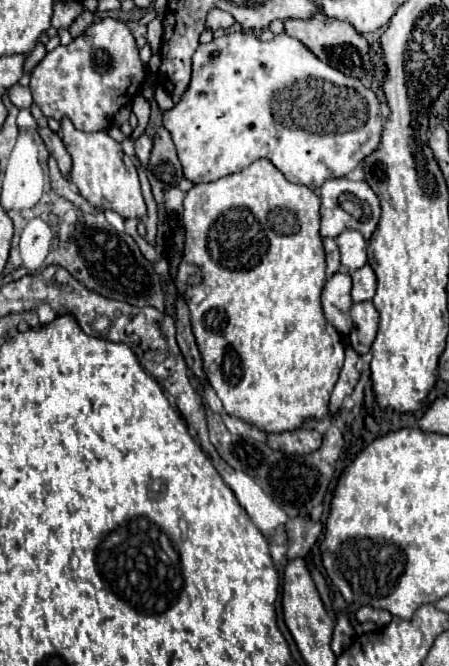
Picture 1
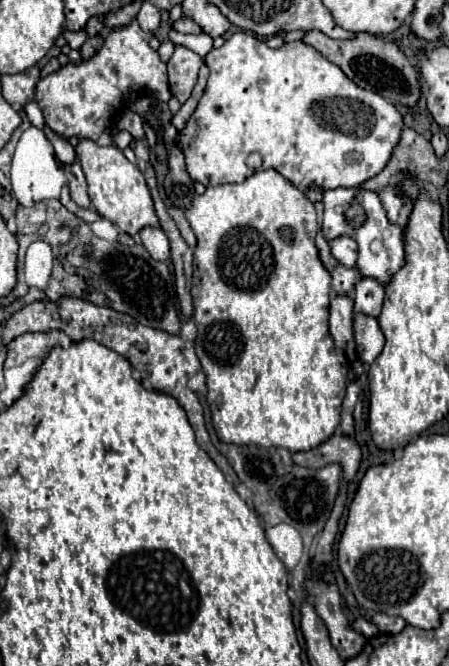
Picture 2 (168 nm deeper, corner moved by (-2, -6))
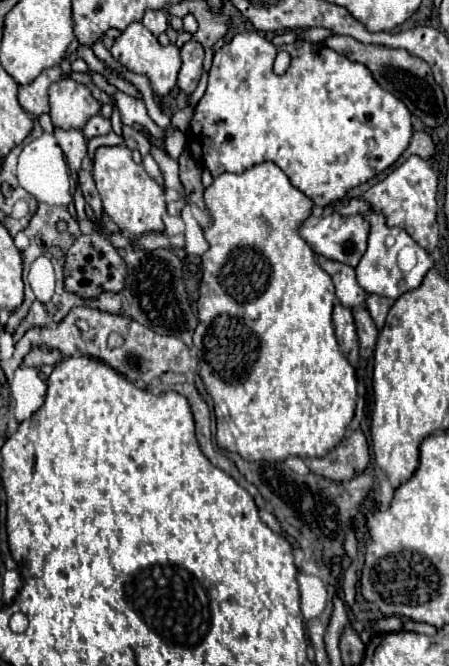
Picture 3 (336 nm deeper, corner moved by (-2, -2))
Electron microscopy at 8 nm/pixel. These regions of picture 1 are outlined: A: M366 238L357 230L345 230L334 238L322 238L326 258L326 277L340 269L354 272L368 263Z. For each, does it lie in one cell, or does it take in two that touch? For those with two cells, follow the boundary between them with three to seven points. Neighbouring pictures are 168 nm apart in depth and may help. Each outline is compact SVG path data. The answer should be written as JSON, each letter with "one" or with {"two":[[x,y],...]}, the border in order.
{"A":{"two":[[335,239],[334,241],[339,253],[339,263],[342,268]]}}

